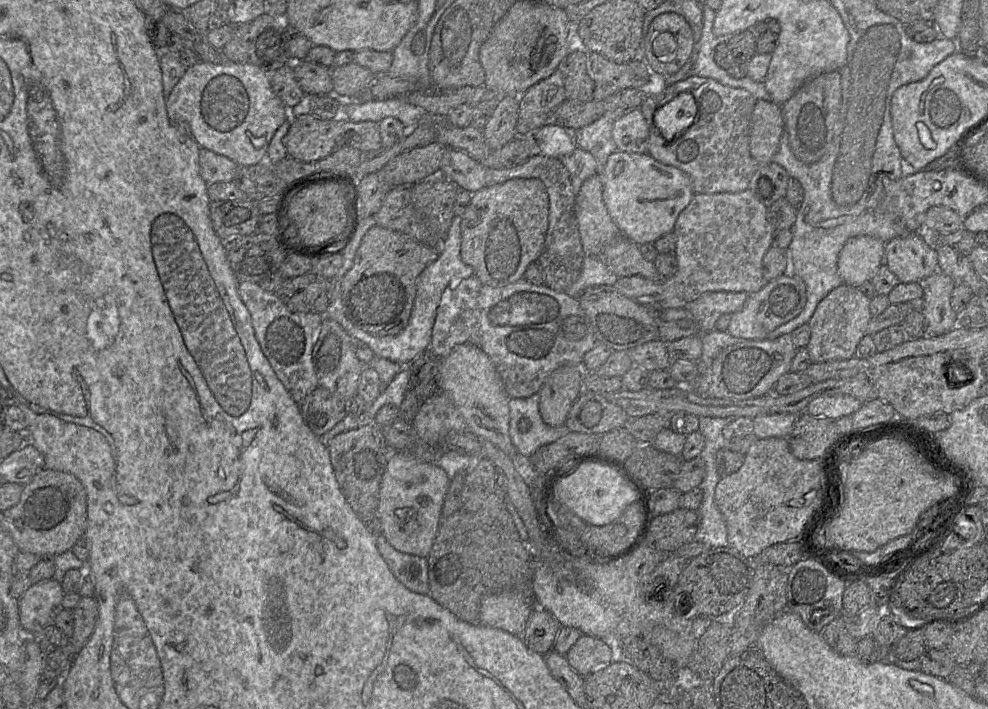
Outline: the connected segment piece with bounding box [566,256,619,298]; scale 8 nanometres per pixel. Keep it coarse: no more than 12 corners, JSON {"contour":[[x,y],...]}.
{"contour":[[585,256],[567,294],[613,286],[619,278],[600,257]]}

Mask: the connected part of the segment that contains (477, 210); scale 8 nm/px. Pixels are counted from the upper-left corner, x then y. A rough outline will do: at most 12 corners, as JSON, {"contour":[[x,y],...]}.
{"contour":[[538,178],[478,190],[462,261],[490,287],[524,278],[549,226]]}

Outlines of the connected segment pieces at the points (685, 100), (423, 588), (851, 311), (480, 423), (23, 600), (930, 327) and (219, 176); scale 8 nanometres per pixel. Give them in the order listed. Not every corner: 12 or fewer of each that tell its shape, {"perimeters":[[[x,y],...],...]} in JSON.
{"perimeters":[[[683,92],[655,111],[653,123],[670,140],[691,125],[693,96]],[[383,534],[376,546],[394,577],[429,595],[428,561],[394,549]],[[858,287],[818,303],[805,347],[813,364],[854,357],[872,318]],[[482,349],[440,359],[439,388],[467,432],[518,462],[510,397]],[[51,578],[19,599],[27,635],[53,624],[65,592]],[[937,271],[921,281],[926,336],[958,324],[955,281]],[[200,148],[200,175],[208,185],[233,181],[240,167]]]}

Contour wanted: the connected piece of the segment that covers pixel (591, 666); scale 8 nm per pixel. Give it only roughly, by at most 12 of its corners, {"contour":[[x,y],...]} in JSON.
{"contour":[[581,635],[565,657],[584,677],[610,664],[602,639]]}

